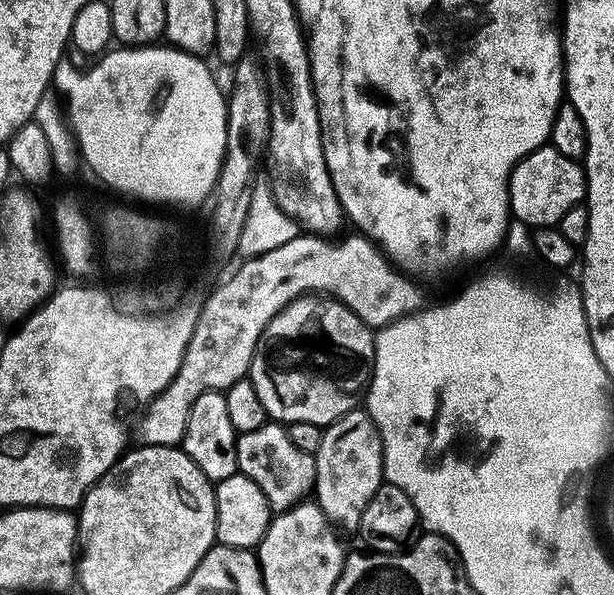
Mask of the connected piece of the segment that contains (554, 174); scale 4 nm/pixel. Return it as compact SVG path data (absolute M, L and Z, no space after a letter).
M548 143L535 149L517 163L511 172L511 215L516 222L530 227L555 227L569 207L584 204L587 196L587 175L576 158L561 155Z

